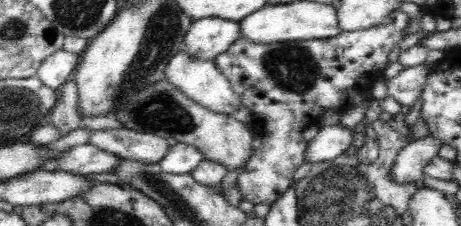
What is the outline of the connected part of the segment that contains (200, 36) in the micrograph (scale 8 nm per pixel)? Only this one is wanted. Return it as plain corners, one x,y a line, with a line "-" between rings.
202,18
192,21
183,42
183,49
192,55
214,59
230,48
239,37
239,24
221,18

